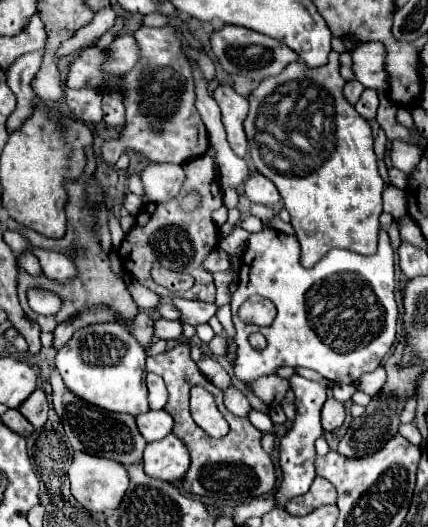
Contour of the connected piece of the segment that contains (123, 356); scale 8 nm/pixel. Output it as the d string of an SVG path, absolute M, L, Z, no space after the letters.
M98 323L78 329L78 333L74 333L62 349L58 349L54 361L66 387L74 395L80 395L84 401L102 409L130 413L136 417L148 411L144 359L144 347L128 333L128 329L118 323Z

